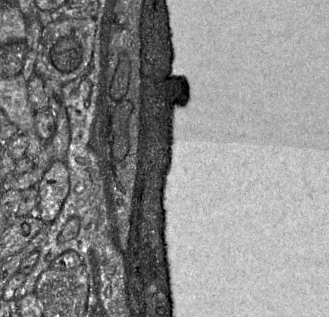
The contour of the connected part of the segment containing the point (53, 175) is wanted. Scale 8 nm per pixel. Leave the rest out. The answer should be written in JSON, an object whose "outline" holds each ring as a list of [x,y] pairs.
{"outline":[[[54,161],[36,186],[38,217],[50,225],[59,214],[68,195],[68,170],[64,162]]]}

